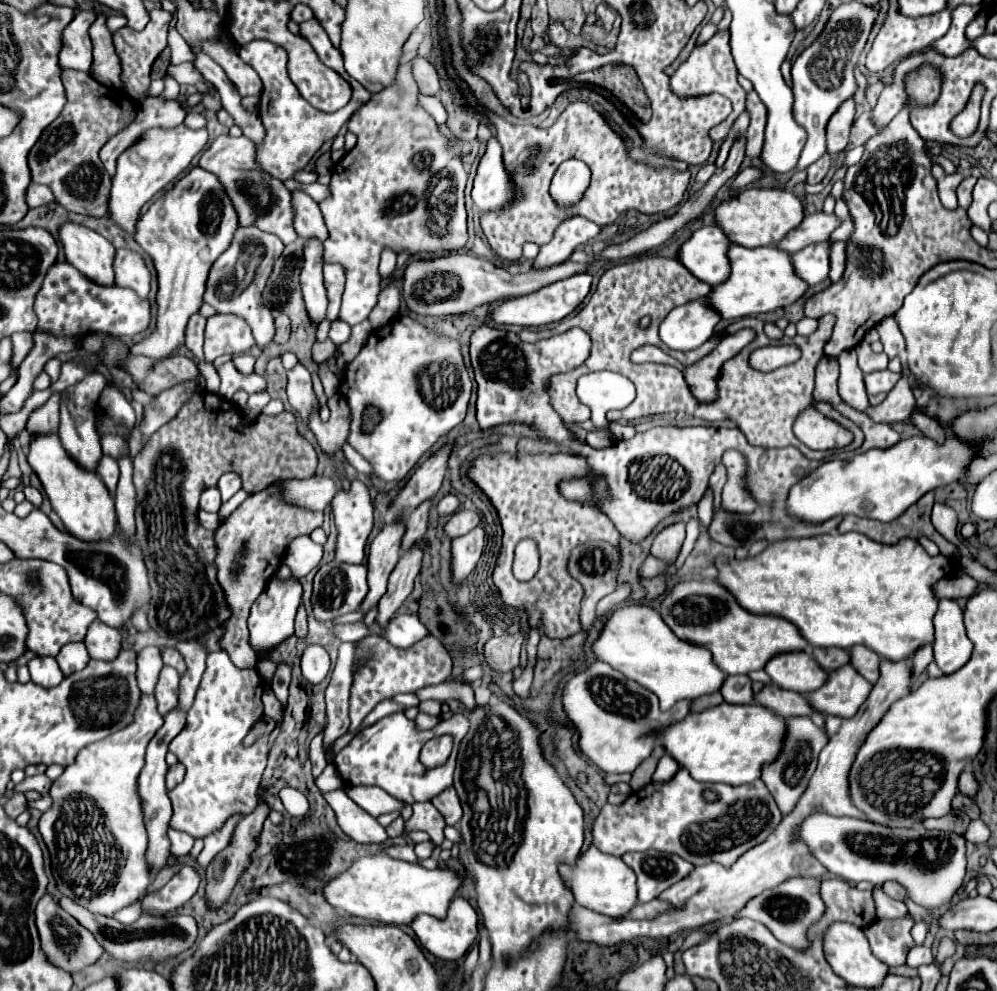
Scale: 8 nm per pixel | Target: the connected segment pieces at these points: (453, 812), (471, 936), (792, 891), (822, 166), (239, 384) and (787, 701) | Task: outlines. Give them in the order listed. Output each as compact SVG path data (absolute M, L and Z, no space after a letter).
M450 786L448 790L438 794L438 812L444 816L448 826L458 826L458 822L462 818L462 806L460 806L454 786Z
M456 896L454 902L450 902L446 918L432 918L428 914L420 914L412 922L412 930L414 930L416 938L420 940L420 944L430 954L434 954L442 960L458 960L460 956L464 956L472 948L472 944L478 938L478 914L466 898Z
M788 878L788 882L782 882L780 886L774 886L772 890L764 890L764 894L758 894L744 906L744 910L738 910L734 918L752 918L756 922L762 922L780 942L792 946L792 948L806 948L808 940L804 936L806 928L816 922L824 912L824 902L820 898L820 880L816 878Z
M822 156L818 162L814 162L810 168L808 168L808 184L818 184L824 176L826 176L826 172L828 172L828 168L830 168L830 162L832 162L832 158L830 156Z
M232 362L222 364L218 368L218 374L222 378L222 384L220 384L220 392L218 394L222 398L228 398L230 400L234 396L234 392L238 392L238 390L250 390L250 388L254 388L254 392L266 390L266 380L260 374L254 372L254 378L252 376L246 376L246 374L238 372Z
M768 684L764 686L758 694L754 694L754 700L772 710L774 714L780 714L782 718L792 718L792 716L810 716L814 714L814 710L808 706L808 702L792 690L784 690L776 684Z

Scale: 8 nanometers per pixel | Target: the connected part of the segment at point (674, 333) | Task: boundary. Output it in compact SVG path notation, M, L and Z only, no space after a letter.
M700 298L674 308L660 324L660 338L672 350L694 350L712 336L718 322L720 316Z

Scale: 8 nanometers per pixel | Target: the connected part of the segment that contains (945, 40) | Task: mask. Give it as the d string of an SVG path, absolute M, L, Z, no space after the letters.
M952 24L952 28L938 40L934 40L930 44L934 50L942 52L944 56L956 56L956 54L962 54L966 48L972 48L974 42L966 40L964 36L964 26L956 26Z

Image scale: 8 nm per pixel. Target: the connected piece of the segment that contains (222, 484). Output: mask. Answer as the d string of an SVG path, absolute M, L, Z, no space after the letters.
M228 472L228 474L224 474L224 476L218 480L216 488L220 490L222 502L228 502L228 500L242 488L242 480L240 480L240 476L238 476L236 472Z

